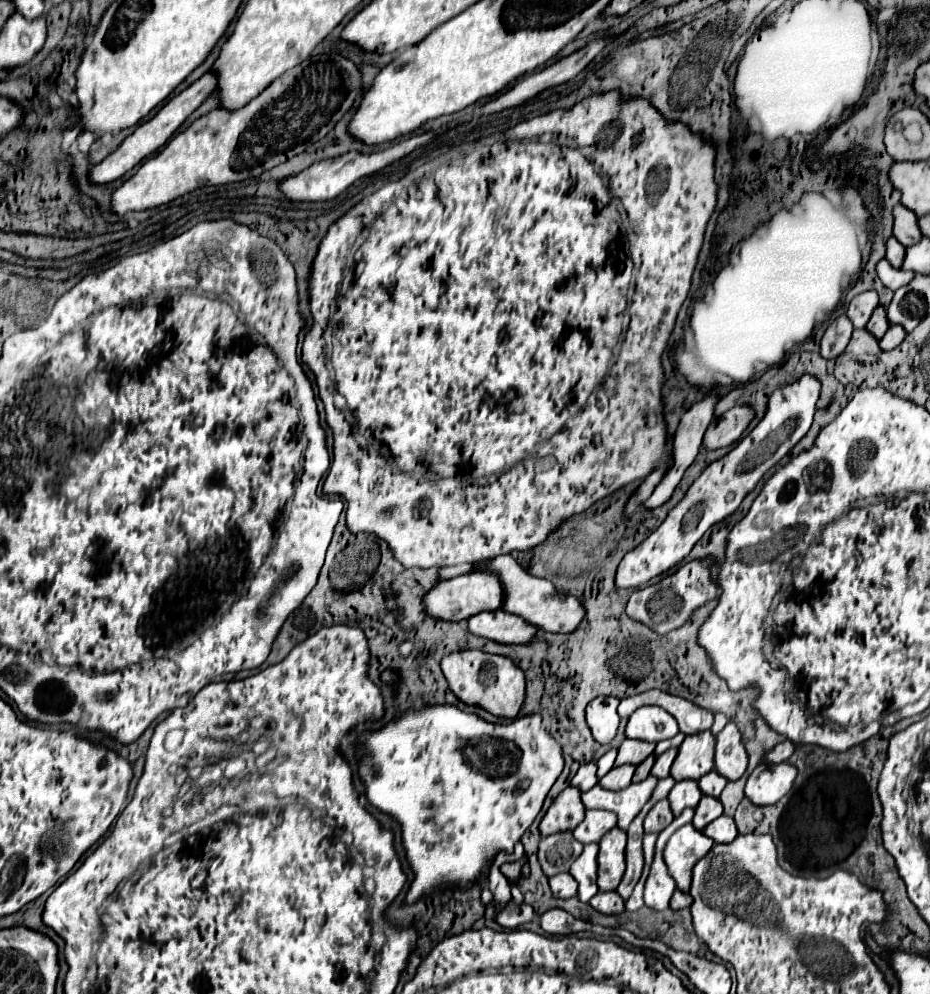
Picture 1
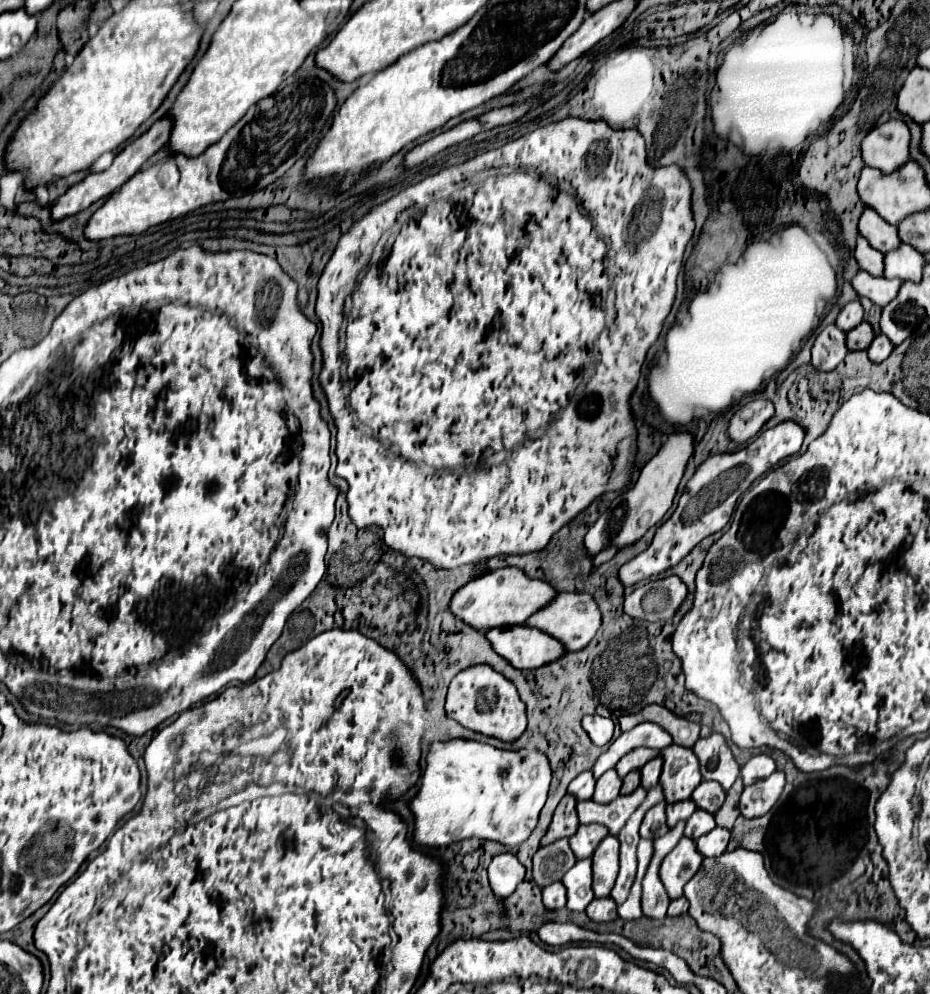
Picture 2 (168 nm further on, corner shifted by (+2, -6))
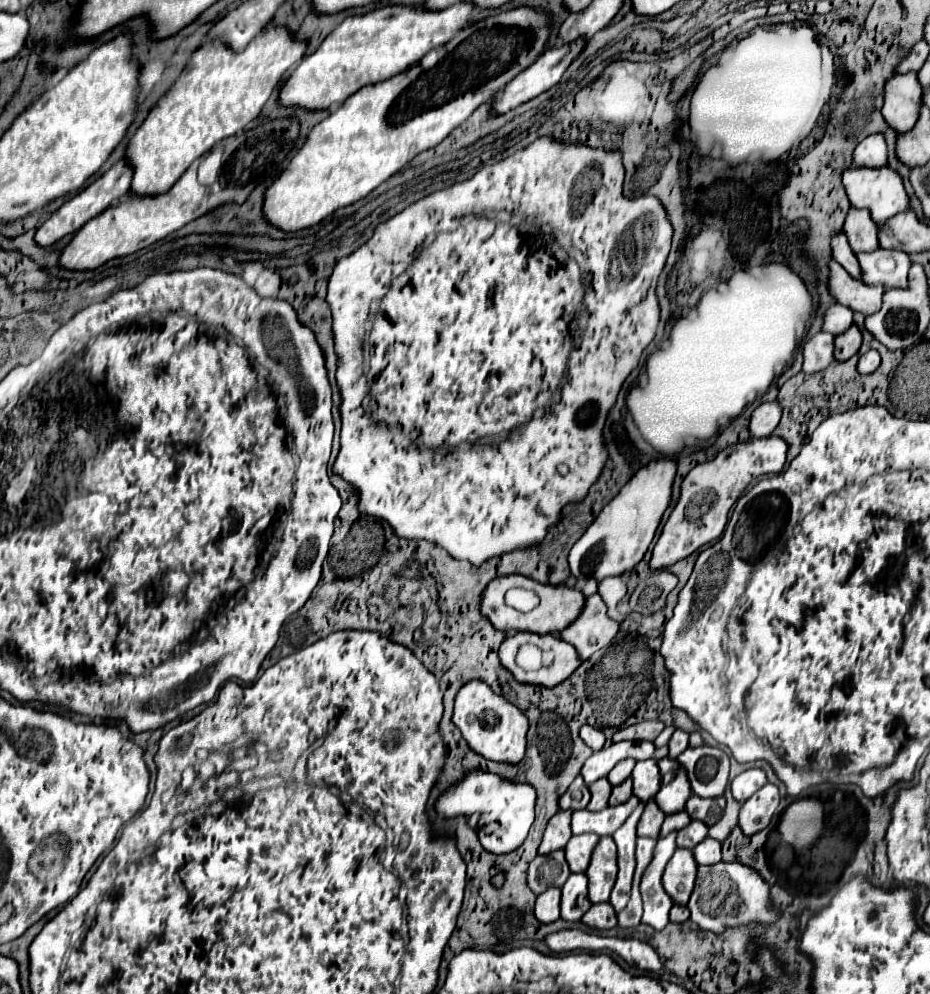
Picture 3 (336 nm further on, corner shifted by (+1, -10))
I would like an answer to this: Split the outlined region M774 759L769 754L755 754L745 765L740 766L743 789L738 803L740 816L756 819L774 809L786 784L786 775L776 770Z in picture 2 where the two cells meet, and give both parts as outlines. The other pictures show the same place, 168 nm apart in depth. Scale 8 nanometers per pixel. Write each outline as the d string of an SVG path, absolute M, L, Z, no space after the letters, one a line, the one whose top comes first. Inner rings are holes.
M755 754L745 765L740 766L740 778L745 787L770 777L776 770L774 759L769 754Z
M775 770L770 777L759 780L745 787L738 803L740 816L745 819L756 819L774 809L786 784L786 775Z

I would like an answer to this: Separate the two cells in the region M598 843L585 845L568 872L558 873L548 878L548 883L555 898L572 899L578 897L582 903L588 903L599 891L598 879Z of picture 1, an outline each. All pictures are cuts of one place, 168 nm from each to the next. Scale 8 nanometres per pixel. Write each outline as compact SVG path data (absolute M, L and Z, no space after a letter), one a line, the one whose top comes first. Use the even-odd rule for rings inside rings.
M598 843L585 845L581 855L577 857L568 871L577 881L578 893L576 897L582 903L588 903L599 891L597 886L599 848Z
M568 872L558 873L558 875L548 878L548 883L555 898L569 900L576 897L578 893L577 881Z

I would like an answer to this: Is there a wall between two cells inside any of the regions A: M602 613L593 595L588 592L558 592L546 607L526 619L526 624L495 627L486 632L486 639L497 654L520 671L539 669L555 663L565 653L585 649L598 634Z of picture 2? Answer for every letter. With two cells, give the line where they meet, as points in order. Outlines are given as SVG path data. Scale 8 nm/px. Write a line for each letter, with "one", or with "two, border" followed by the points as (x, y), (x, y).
A: two, border (525, 624), (535, 626), (554, 636), (568, 651)

